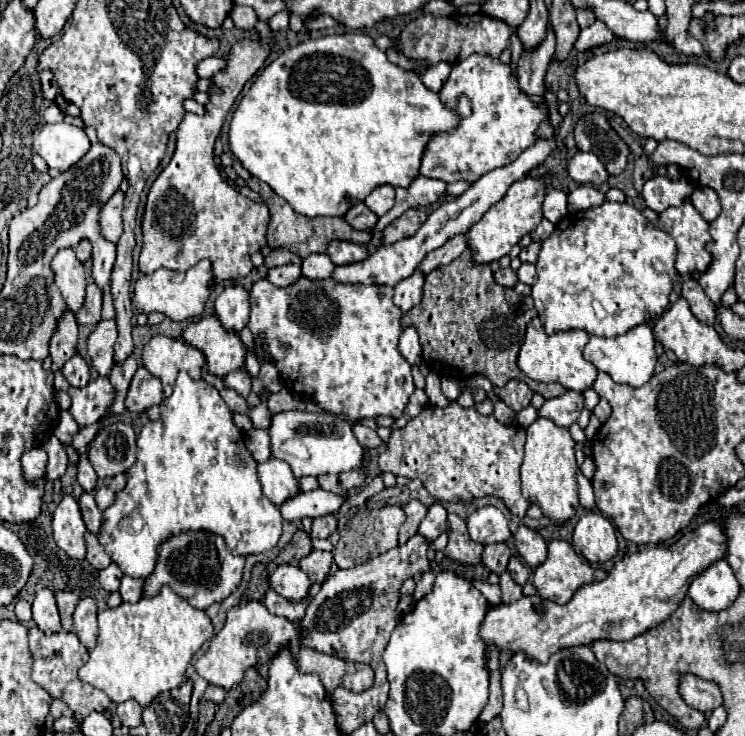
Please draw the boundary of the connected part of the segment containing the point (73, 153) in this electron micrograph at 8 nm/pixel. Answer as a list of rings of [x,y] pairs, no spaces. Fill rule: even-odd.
[[[67,122],[45,124],[33,140],[33,152],[37,152],[49,168],[59,172],[65,172],[77,164],[87,154],[89,146],[91,144],[85,130]]]

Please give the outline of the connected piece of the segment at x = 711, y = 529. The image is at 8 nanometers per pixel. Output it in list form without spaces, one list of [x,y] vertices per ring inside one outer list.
[[[715,520],[703,522],[695,530],[687,530],[669,548],[643,548],[625,556],[613,566],[605,580],[581,586],[573,600],[563,606],[535,594],[523,596],[511,604],[489,608],[481,622],[479,636],[487,646],[497,646],[509,654],[523,652],[527,658],[541,664],[563,648],[585,646],[595,640],[633,640],[635,636],[663,624],[687,596],[691,580],[713,562],[725,558],[725,550],[727,536],[723,534],[723,526]]]

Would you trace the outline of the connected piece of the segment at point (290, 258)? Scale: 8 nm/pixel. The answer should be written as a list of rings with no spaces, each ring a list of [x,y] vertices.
[[[273,250],[265,258],[265,266],[269,266],[269,268],[283,266],[283,264],[297,264],[299,266],[301,258],[295,256],[295,254],[291,254],[291,252],[287,252],[287,250]]]

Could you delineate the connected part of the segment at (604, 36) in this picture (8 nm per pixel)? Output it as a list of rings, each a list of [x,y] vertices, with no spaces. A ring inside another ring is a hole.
[[[595,20],[595,24],[581,30],[581,34],[579,34],[577,42],[575,42],[575,48],[579,52],[587,52],[589,48],[597,48],[597,46],[609,44],[613,40],[615,40],[615,34],[601,20]]]

